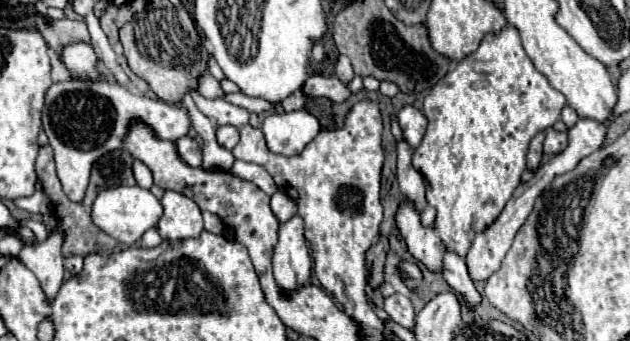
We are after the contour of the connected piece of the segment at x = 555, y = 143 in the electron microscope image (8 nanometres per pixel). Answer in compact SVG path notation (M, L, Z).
M549 127L545 143L543 143L543 153L555 155L555 153L561 153L565 147L567 147L567 133L559 133L559 131Z

